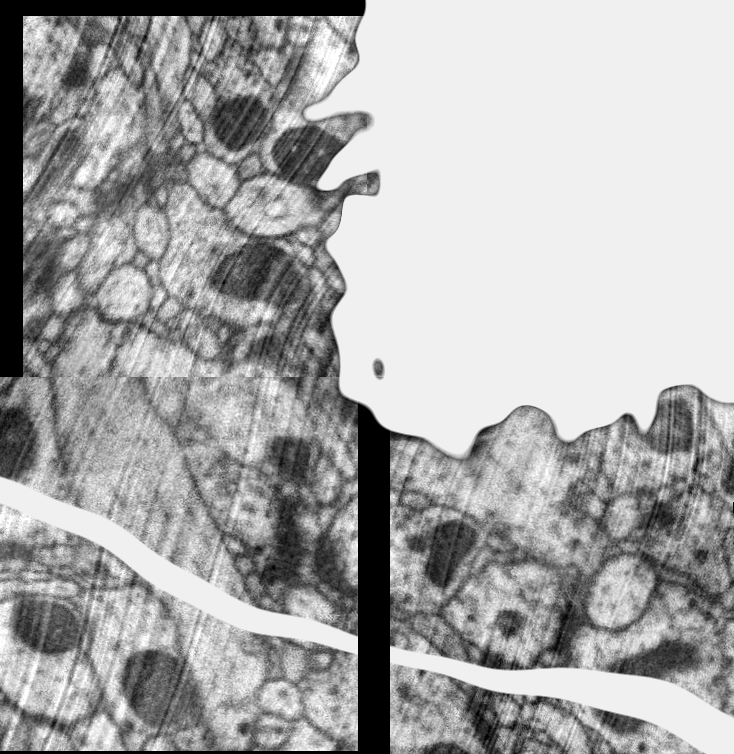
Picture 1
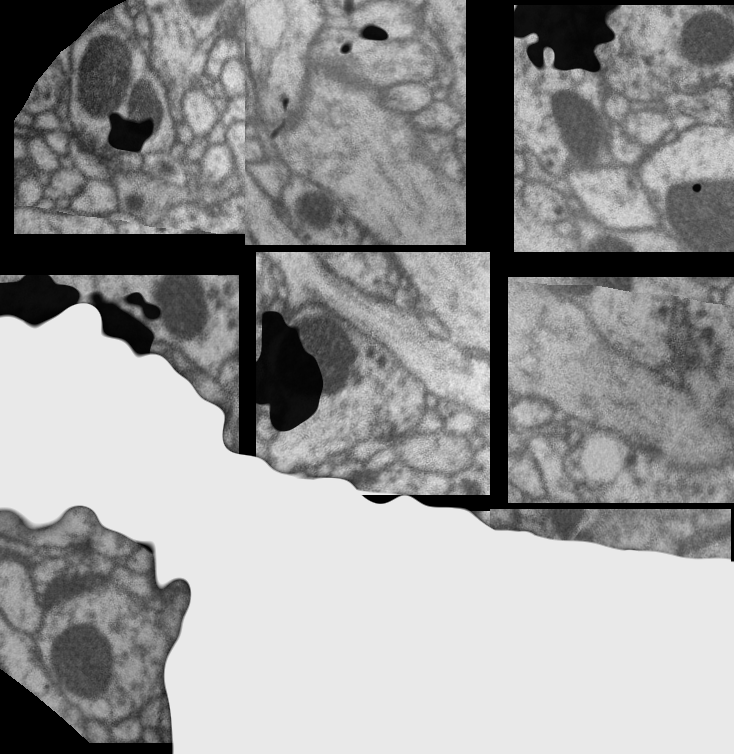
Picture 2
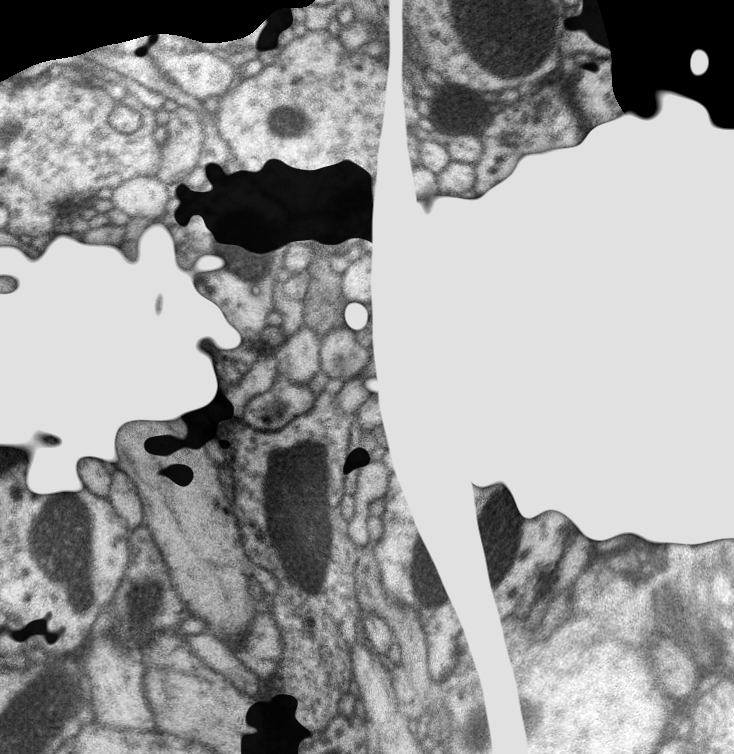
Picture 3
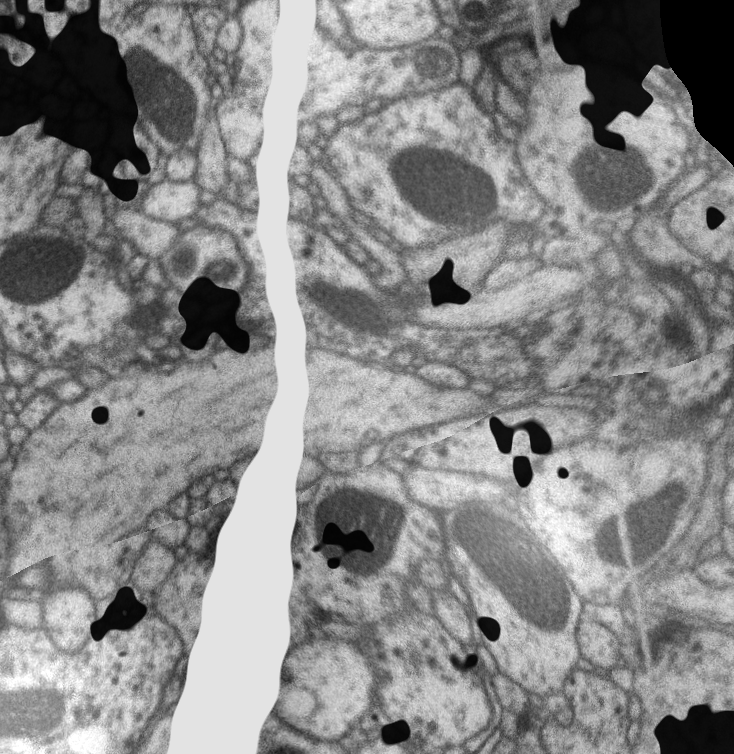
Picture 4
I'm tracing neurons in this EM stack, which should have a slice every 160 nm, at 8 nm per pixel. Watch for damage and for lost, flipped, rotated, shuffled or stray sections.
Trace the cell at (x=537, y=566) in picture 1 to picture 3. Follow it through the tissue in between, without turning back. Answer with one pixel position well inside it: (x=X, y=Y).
(x=507, y=521)

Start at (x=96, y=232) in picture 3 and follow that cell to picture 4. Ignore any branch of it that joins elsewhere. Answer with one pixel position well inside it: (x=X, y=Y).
(x=19, y=367)

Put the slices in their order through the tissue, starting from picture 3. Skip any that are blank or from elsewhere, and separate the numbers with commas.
3, 4, 2, 1

